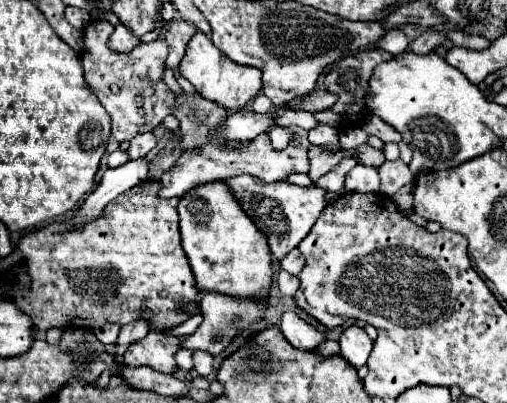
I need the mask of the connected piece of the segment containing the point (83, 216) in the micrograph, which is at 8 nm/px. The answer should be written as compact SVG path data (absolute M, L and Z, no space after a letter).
M140 157L136 161L128 161L128 163L114 167L114 169L106 169L98 189L92 195L88 195L88 199L84 201L80 211L72 217L74 229L82 227L90 219L96 219L108 201L116 199L118 195L132 189L134 185L144 183L144 179L148 179L148 169L150 169L150 161L146 157L144 159Z

